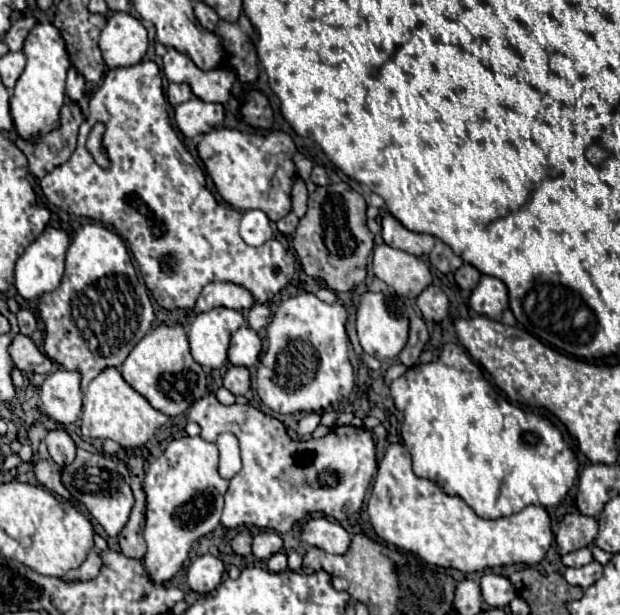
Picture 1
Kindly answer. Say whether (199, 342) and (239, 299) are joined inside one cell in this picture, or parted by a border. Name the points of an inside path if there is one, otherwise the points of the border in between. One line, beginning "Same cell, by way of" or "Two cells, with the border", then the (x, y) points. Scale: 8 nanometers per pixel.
Two cells, with the border (192, 317), (195, 317), (200, 313), (211, 311), (216, 307), (227, 307), (228, 309), (235, 309), (244, 312)

